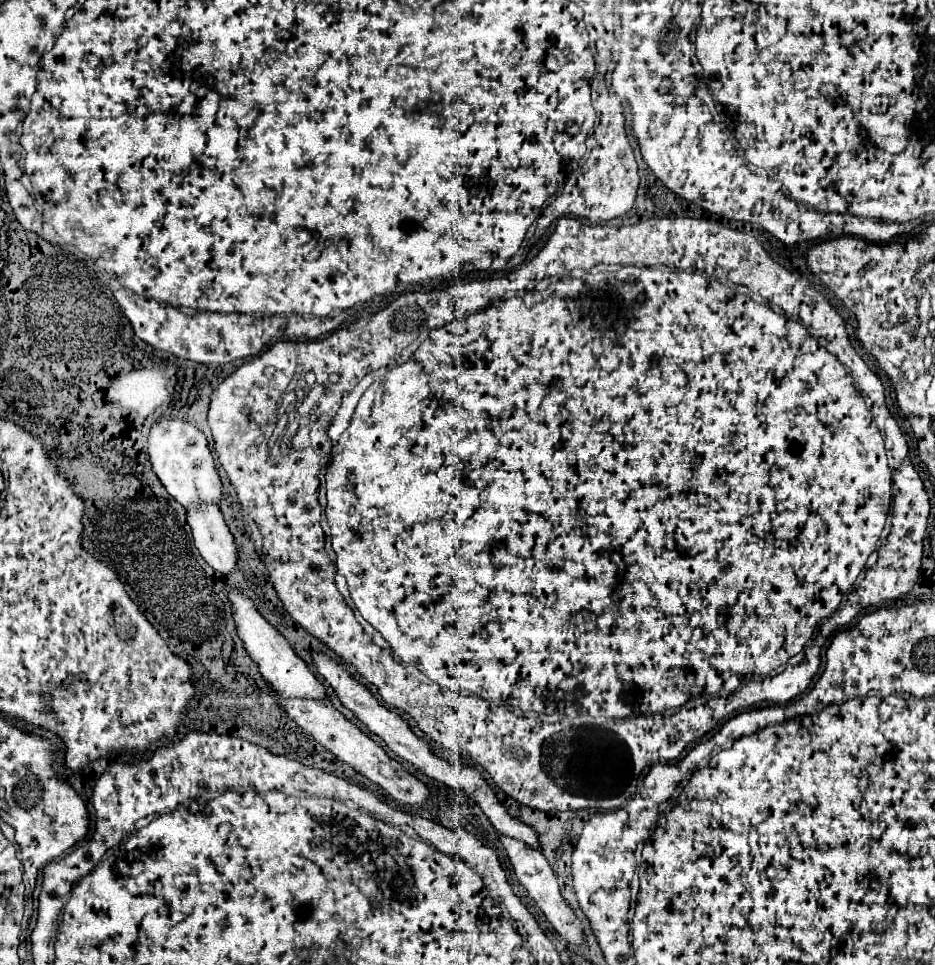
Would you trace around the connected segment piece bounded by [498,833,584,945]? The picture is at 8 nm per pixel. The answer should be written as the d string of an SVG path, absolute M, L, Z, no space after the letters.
M498 833L498 839L500 839L502 847L504 847L506 853L508 853L508 859L510 859L512 867L514 867L514 873L516 873L518 881L526 887L526 891L530 893L530 897L532 897L532 899L538 903L538 907L544 911L544 915L548 917L548 921L552 923L552 927L554 927L566 941L570 941L570 943L574 943L574 945L584 943L582 925L580 925L580 921L576 919L574 911L572 911L572 909L566 905L566 901L562 899L560 887L558 887L558 881L556 881L556 875L554 875L550 863L546 861L546 857L542 855L542 851L532 849L532 847L528 847L526 843L520 843L518 839L512 839L512 837L500 835L500 833Z

